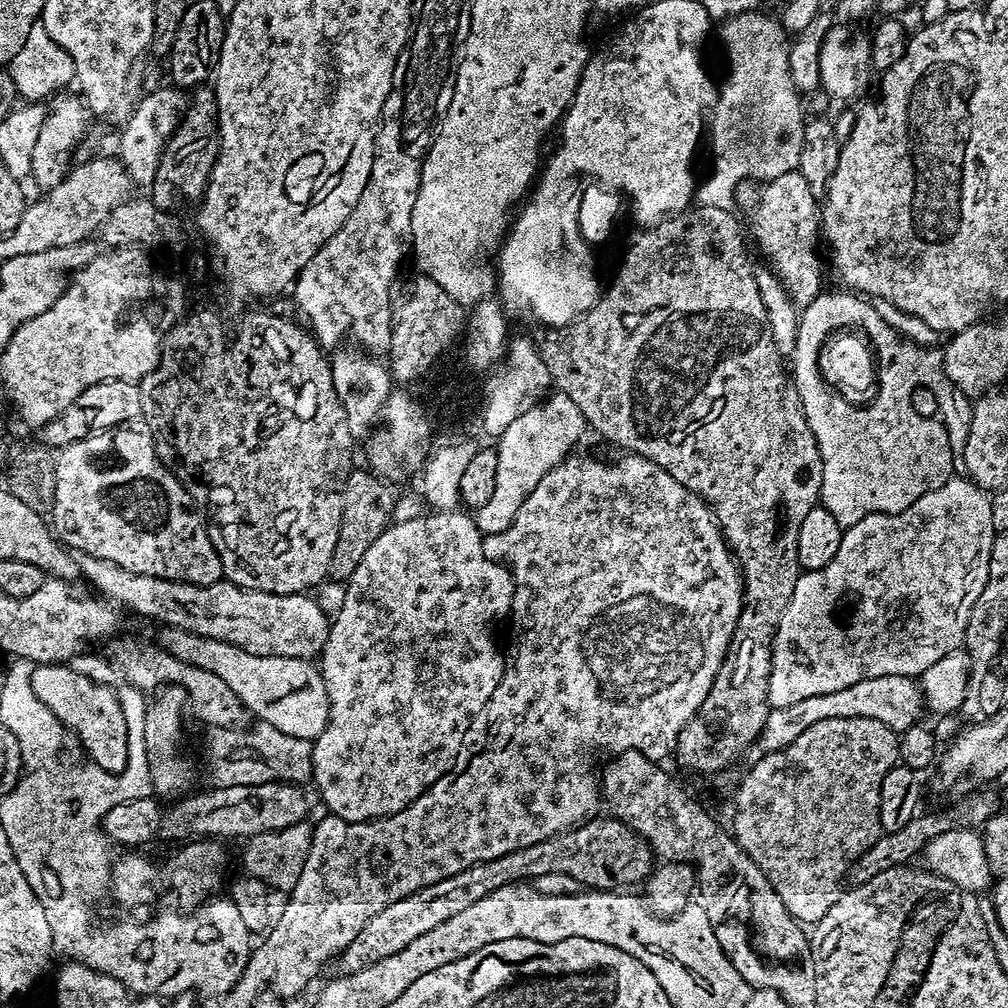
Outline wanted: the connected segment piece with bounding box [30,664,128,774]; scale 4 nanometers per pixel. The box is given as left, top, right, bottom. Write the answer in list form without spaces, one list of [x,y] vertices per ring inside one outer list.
[[[42,664],[30,672],[32,689],[42,703],[80,738],[93,763],[113,773],[123,770],[128,758],[127,722],[118,694],[95,679],[76,673],[71,666]]]

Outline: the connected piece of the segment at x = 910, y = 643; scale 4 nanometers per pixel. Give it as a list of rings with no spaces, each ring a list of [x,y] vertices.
[[[953,478],[934,490],[924,492],[906,510],[901,512],[871,512],[858,522],[847,525],[840,537],[838,552],[825,568],[817,572],[804,572],[796,579],[794,592],[782,618],[776,624],[776,634],[772,637],[772,669],[768,675],[768,702],[773,709],[790,706],[802,698],[812,698],[818,694],[830,694],[843,690],[862,679],[882,678],[883,676],[910,676],[919,678],[924,671],[940,658],[957,651],[963,645],[970,610],[986,586],[990,570],[992,542],[998,533],[991,521],[991,499],[989,493],[973,484],[967,478]]]

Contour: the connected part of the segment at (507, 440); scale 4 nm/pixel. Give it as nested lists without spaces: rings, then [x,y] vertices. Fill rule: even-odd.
[[[553,391],[544,397],[539,404],[535,404],[526,414],[521,414],[498,437],[498,496],[501,500],[508,500],[509,505],[516,505],[528,497],[530,490],[538,486],[540,479],[553,466],[569,455],[570,450],[586,433],[584,415],[566,394]]]

